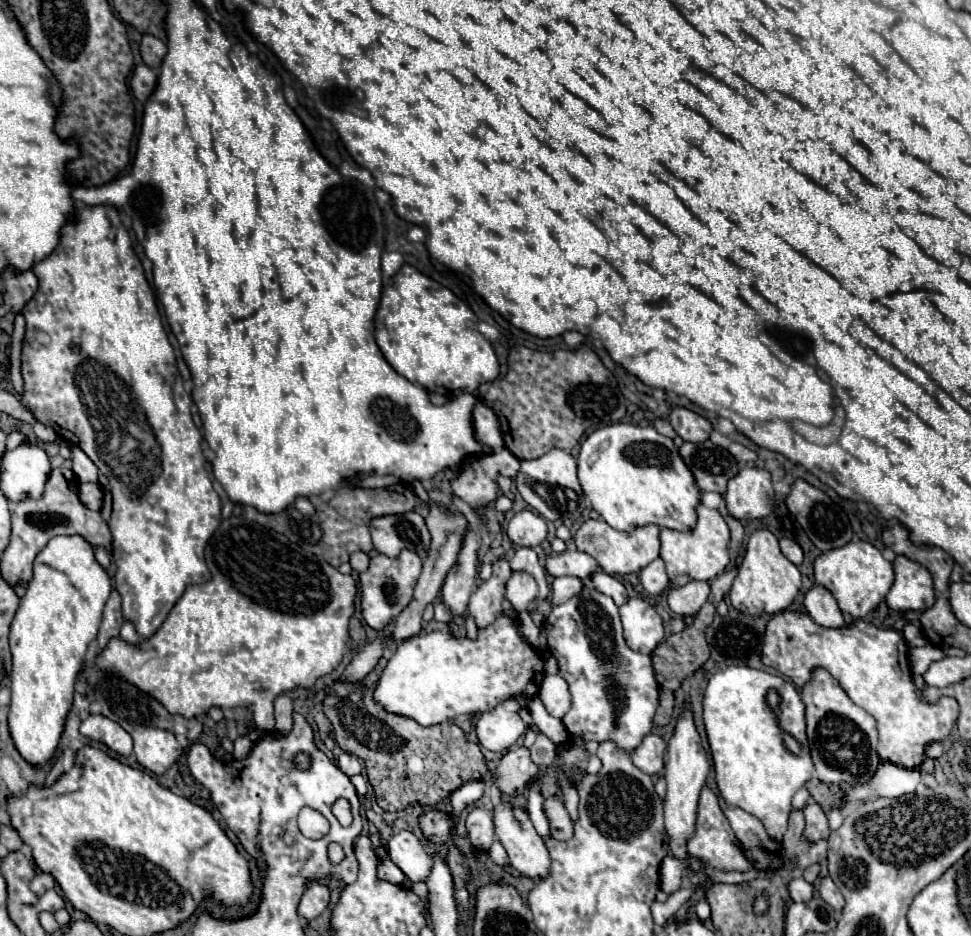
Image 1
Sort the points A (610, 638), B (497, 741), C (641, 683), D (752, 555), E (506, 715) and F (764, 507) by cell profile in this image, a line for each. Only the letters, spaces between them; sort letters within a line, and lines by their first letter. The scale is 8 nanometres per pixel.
A C
B E
D
F

